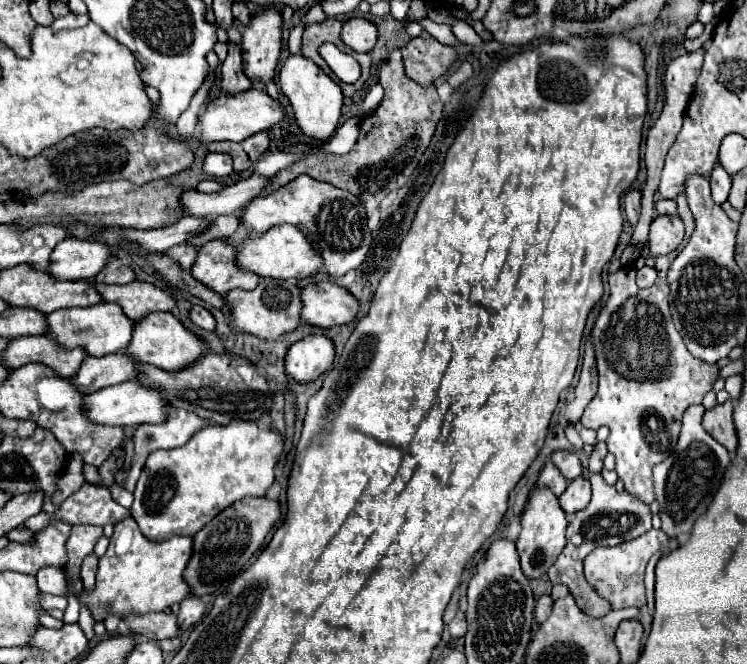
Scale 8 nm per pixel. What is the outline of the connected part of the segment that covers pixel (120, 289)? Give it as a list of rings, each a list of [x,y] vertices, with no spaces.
[[[135,280],[133,284],[125,286],[109,286],[109,284],[95,284],[95,288],[101,292],[105,302],[115,302],[123,308],[123,312],[131,320],[141,320],[147,312],[159,312],[159,310],[173,310],[175,298],[157,288],[149,282]]]

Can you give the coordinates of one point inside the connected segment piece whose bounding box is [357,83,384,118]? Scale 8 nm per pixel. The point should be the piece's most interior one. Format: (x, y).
(375, 94)

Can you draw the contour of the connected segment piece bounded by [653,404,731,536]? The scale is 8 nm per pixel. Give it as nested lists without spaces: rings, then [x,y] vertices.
[[[701,404],[685,410],[679,442],[673,454],[653,468],[653,488],[655,488],[655,498],[659,502],[659,518],[663,522],[661,530],[667,536],[679,536],[683,532],[691,532],[695,520],[709,506],[715,488],[719,488],[723,472],[731,462],[729,452],[703,430],[701,426],[703,412],[705,408]]]

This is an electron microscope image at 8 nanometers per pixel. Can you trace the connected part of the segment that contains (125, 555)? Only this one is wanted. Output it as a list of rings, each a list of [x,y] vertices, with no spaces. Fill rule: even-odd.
[[[133,518],[121,520],[119,524],[115,524],[115,532],[105,556],[99,560],[95,590],[91,594],[81,592],[77,594],[77,598],[91,608],[95,620],[105,620],[107,610],[115,612],[117,616],[123,616],[127,612],[161,612],[191,596],[191,588],[187,588],[183,580],[183,568],[187,568],[187,560],[191,560],[191,548],[193,538],[189,536],[175,536],[165,542],[153,542],[145,540]],[[123,529],[133,533],[131,546],[126,552],[115,552],[117,536]]]

